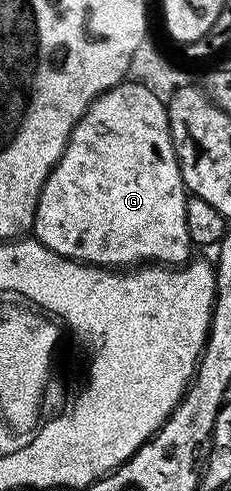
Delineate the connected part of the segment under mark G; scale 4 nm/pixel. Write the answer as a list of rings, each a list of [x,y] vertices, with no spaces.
[[[128,79],[100,94],[86,112],[80,117],[80,122],[72,128],[68,145],[58,163],[50,171],[46,183],[40,192],[36,218],[31,227],[35,240],[41,241],[46,248],[54,251],[59,257],[68,257],[71,261],[80,261],[84,265],[101,267],[136,267],[141,263],[159,263],[165,267],[179,267],[189,260],[188,252],[194,249],[190,235],[186,231],[186,203],[188,197],[184,180],[180,174],[180,164],[176,158],[176,148],[172,142],[172,124],[168,122],[168,105],[165,98],[150,85],[137,83]]]

